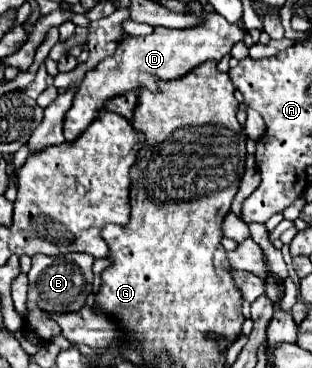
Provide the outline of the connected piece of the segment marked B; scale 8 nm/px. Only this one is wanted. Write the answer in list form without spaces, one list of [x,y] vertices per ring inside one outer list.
[[[68,253],[68,255],[34,255],[32,269],[28,273],[28,315],[26,329],[34,333],[40,341],[52,341],[60,329],[56,323],[42,323],[42,319],[50,319],[56,313],[74,313],[86,305],[86,297],[92,293],[92,263],[94,259],[84,253]]]

